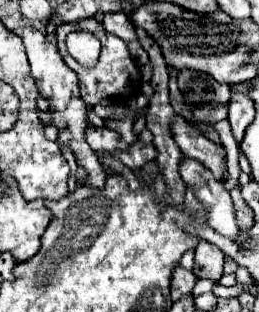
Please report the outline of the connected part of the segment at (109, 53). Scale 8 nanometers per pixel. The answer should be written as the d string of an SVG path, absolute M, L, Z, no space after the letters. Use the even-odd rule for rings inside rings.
M94 17L92 19L82 19L78 23L62 23L58 29L56 29L56 37L58 37L58 49L60 49L60 55L64 57L66 65L78 75L78 85L80 85L80 95L82 99L86 101L86 105L94 107L98 101L102 99L110 99L110 97L132 97L134 93L138 93L138 87L140 87L140 71L136 67L136 63L132 61L130 53L128 53L128 47L122 39L114 37L112 33L106 33L102 23L96 21ZM72 29L88 29L90 33L94 33L100 43L102 43L102 51L100 51L100 57L98 57L98 63L94 67L82 67L76 63L76 59L70 57L70 53L66 51L66 35L72 31Z

